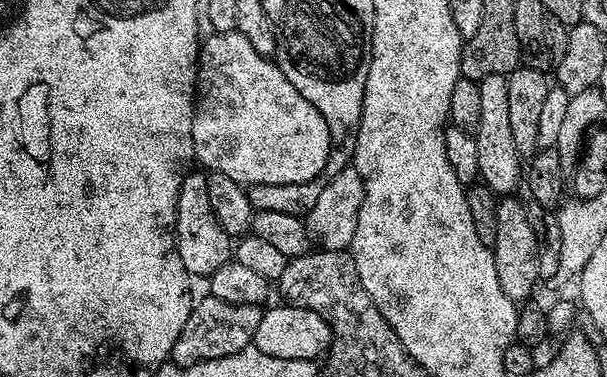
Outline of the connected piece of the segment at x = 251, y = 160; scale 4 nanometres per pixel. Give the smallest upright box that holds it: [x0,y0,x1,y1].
[193,31,333,187]

